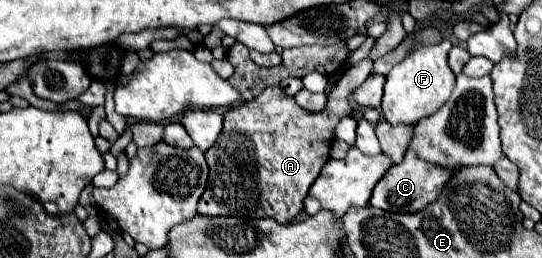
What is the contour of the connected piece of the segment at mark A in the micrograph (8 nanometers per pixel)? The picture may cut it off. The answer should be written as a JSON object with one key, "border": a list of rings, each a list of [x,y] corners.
{"border":[[[365,57],[357,65],[349,67],[329,91],[327,107],[321,113],[307,113],[305,109],[299,109],[295,99],[285,95],[281,87],[267,87],[257,99],[243,103],[245,107],[241,105],[227,111],[219,141],[205,153],[211,173],[209,173],[207,189],[199,199],[197,213],[205,217],[229,215],[229,217],[249,217],[249,219],[273,217],[279,223],[293,221],[293,217],[303,211],[303,199],[311,183],[317,179],[321,167],[329,159],[329,149],[335,139],[333,131],[337,123],[351,113],[351,105],[349,105],[351,91],[357,89],[371,75],[371,71],[373,71],[371,57]]]}

